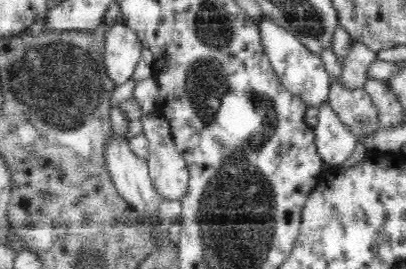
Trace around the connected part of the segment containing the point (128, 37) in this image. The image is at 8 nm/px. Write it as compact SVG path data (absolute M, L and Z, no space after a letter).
M121 20L106 32L104 63L106 73L115 86L124 84L133 76L141 58L141 48L138 36Z

